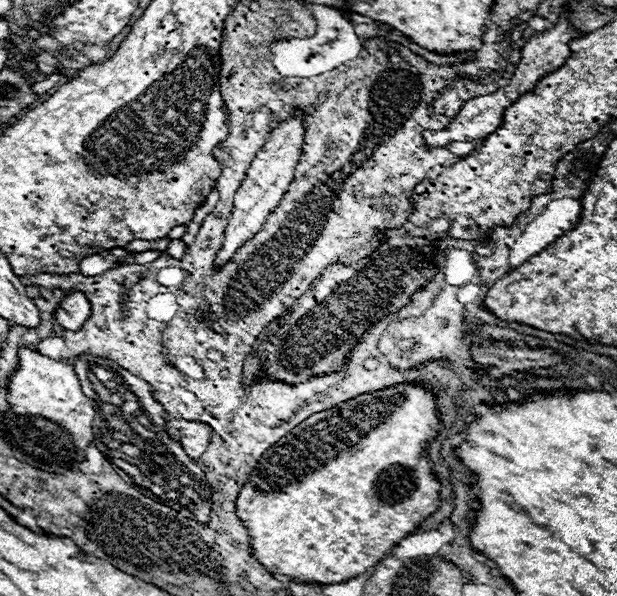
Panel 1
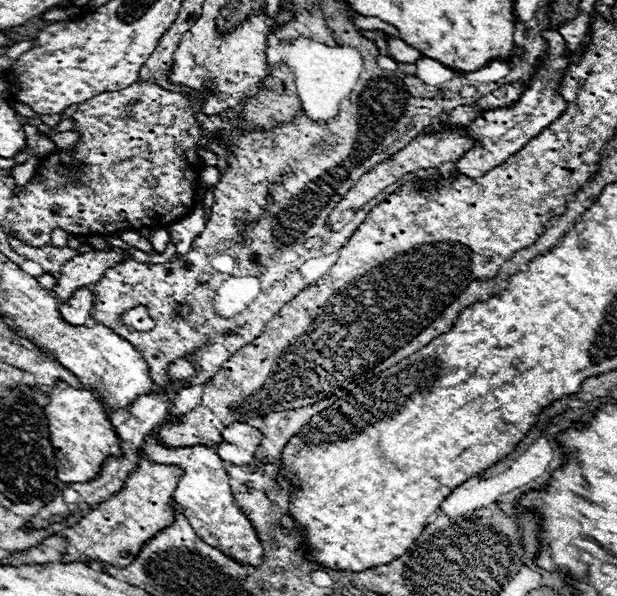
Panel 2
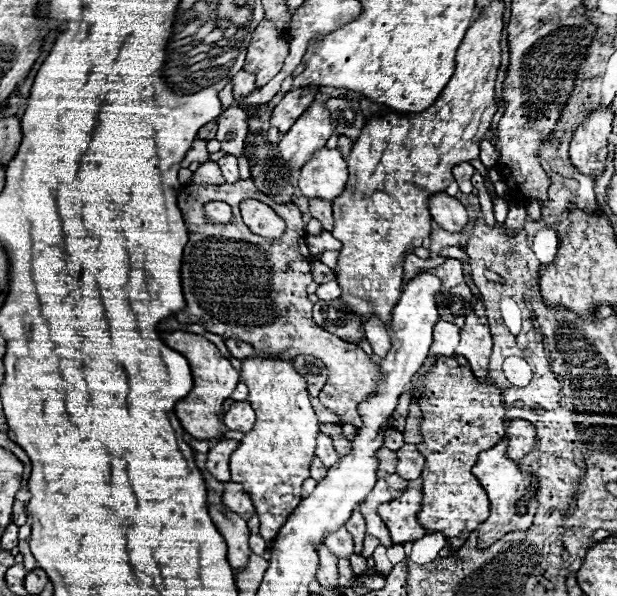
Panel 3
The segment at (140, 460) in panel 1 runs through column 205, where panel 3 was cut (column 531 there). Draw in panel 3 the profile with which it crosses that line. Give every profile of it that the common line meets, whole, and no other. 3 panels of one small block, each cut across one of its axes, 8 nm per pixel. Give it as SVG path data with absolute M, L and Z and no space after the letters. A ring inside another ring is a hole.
M508 440L498 442L494 448L484 450L478 456L478 464L472 468L474 476L486 490L490 498L490 516L478 526L478 546L488 548L492 542L496 542L500 536L506 532L514 530L528 530L532 526L538 502L536 502L536 490L538 490L538 480L530 472L522 472L520 466L506 456L506 444ZM536 502L536 504L532 504Z

